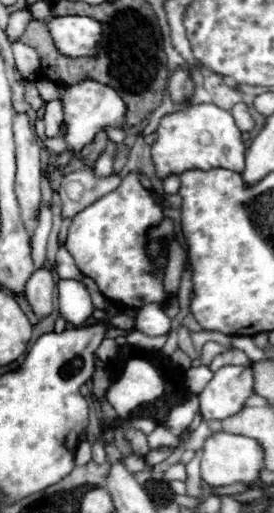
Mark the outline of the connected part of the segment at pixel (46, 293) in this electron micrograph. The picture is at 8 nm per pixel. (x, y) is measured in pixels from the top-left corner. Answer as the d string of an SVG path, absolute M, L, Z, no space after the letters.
M35 269L25 283L25 299L29 301L35 315L45 317L55 309L55 279L53 271Z

